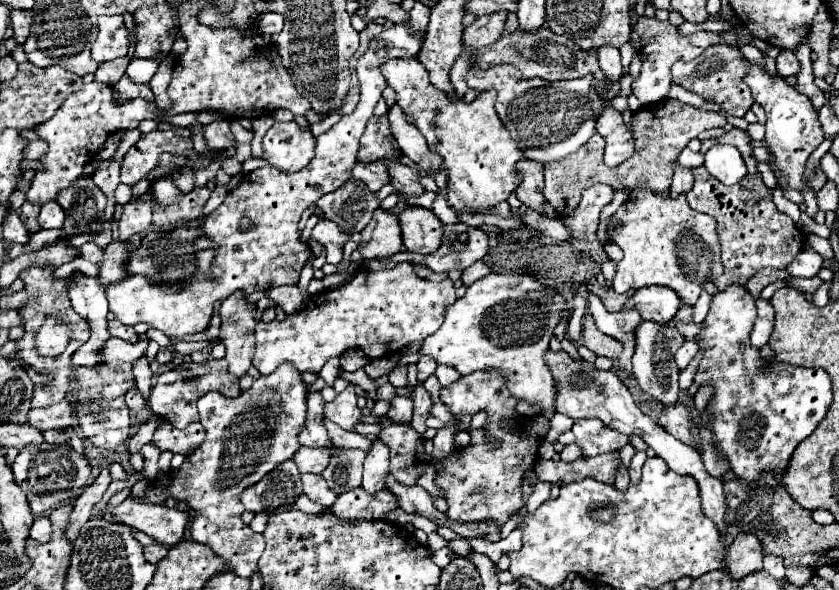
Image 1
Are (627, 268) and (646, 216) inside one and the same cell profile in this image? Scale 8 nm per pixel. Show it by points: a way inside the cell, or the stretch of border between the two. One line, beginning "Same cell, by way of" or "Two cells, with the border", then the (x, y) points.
Same cell, by way of (638, 217)

